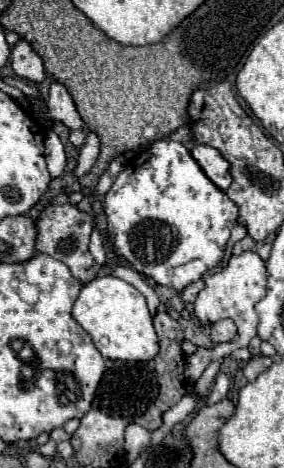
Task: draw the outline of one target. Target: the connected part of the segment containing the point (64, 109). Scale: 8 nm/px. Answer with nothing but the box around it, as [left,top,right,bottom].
[46,80,87,148]

